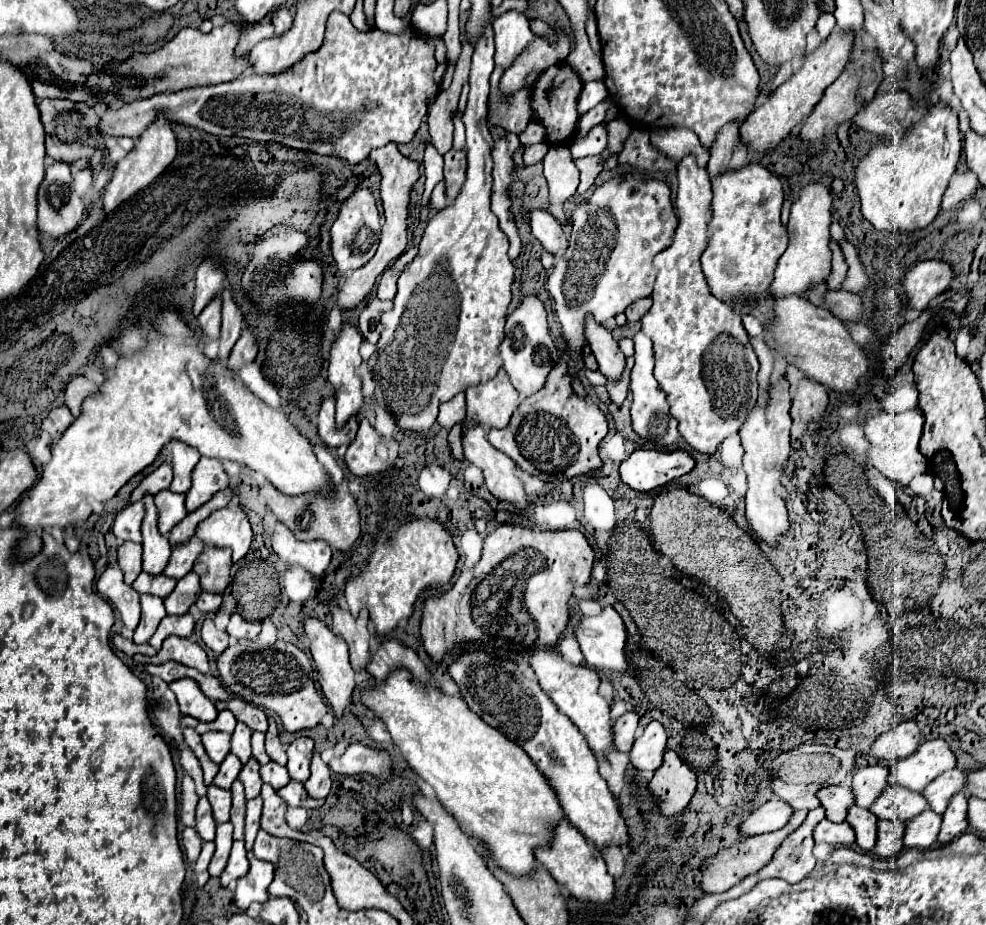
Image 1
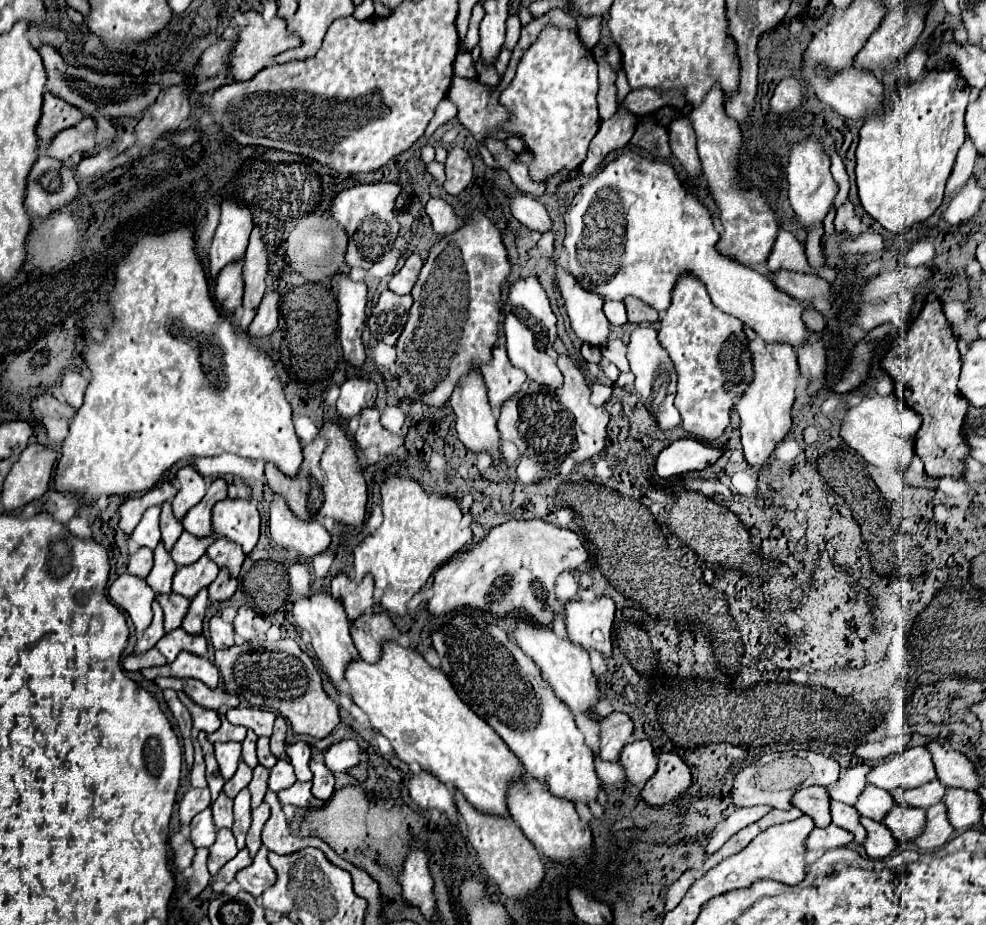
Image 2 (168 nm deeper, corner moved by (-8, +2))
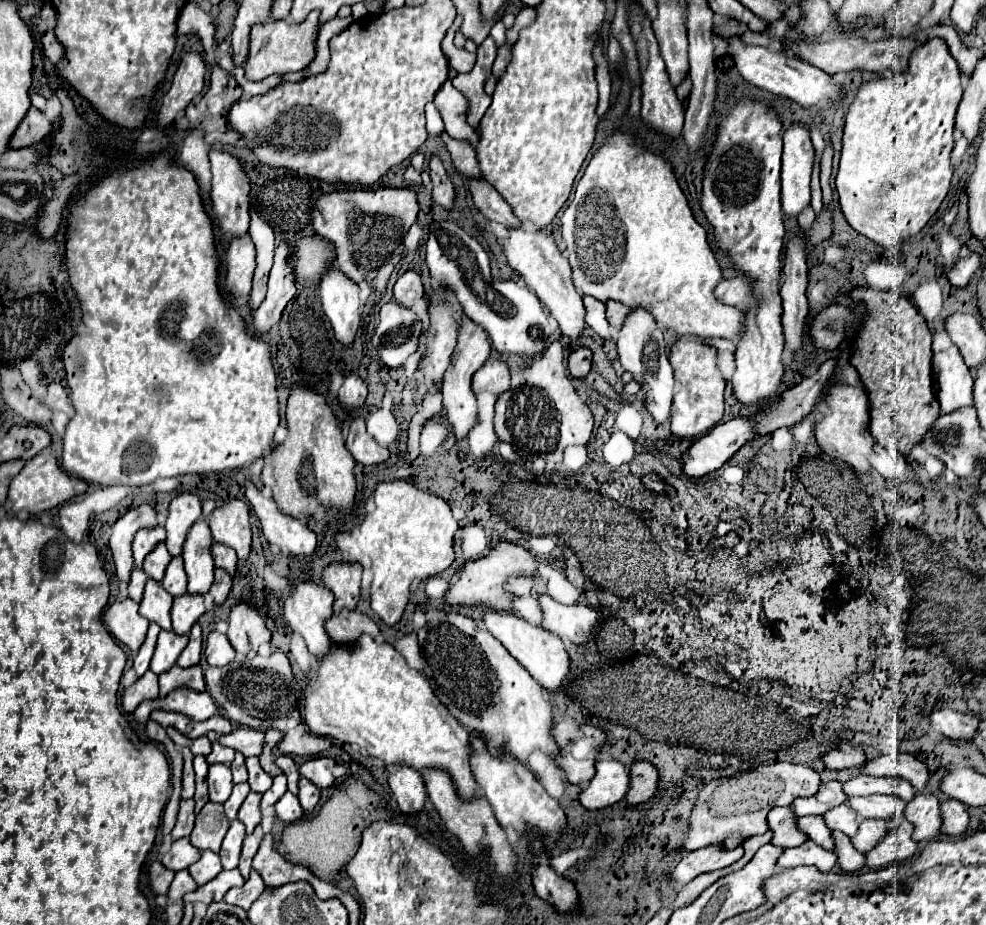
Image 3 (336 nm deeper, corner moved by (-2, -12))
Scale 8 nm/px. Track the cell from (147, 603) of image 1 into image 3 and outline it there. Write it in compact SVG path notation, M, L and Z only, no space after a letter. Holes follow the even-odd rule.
M151 624L149 626L149 632L147 632L147 638L143 642L143 646L139 648L137 656L135 656L135 662L133 662L133 668L137 672L137 676L143 676L147 670L149 670L149 662L151 662L151 656L155 652L155 644L157 644L157 636L159 636L161 628Z

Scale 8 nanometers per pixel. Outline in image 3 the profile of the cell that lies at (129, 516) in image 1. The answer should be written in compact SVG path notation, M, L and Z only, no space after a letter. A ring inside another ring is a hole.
M157 526L153 530L139 530L133 540L133 556L135 556L135 568L141 568L145 556L159 544L165 542L165 528Z

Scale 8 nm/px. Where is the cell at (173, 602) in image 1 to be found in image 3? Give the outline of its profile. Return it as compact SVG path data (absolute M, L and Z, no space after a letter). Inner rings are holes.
M195 624L195 626L191 628L191 632L189 632L189 644L187 644L187 648L183 650L183 654L179 656L177 664L179 664L181 668L189 668L189 666L199 664L199 660L201 660L201 626Z

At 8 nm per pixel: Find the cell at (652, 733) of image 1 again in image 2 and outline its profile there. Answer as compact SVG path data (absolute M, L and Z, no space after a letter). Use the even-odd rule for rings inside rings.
M649 738L631 742L621 752L621 764L627 772L627 782L637 784L639 780L645 782L657 772L657 754L653 742Z

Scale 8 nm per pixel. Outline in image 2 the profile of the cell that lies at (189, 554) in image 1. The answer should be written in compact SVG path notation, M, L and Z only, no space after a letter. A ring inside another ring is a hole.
M201 556L197 564L189 564L189 568L179 568L173 578L173 592L193 598L201 588L207 588L219 574L217 564L213 564L207 556Z

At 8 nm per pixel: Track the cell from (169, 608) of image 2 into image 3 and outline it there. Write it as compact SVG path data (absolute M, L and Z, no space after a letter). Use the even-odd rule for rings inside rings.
M161 630L159 640L157 640L157 648L151 660L151 670L155 674L163 674L167 670L171 670L171 666L175 666L181 650L187 646L189 638L187 636L177 636L175 632L165 632Z

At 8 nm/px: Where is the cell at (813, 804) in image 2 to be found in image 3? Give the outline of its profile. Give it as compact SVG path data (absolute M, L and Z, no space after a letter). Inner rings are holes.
M789 806L785 808L773 808L767 816L767 824L769 824L769 830L773 832L773 840L771 844L773 846L779 846L779 848L795 848L795 846L801 846L807 836L803 832L799 832L797 824L795 824L795 816L791 812Z

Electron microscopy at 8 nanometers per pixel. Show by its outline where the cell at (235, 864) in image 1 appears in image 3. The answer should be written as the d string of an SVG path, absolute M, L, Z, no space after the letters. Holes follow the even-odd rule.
M235 868L235 870L223 870L221 874L217 874L211 882L207 882L207 884L203 884L203 886L199 886L195 892L189 892L189 894L185 894L183 896L183 900L185 902L203 902L203 904L211 904L211 902L219 902L225 894L227 894L227 890L229 888L233 888L233 886L243 886L243 878L241 878L241 874L239 874L239 870Z

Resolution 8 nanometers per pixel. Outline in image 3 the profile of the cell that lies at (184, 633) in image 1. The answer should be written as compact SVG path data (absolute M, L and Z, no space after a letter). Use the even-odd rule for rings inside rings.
M173 666L169 672L159 676L161 698L167 696L175 688L191 688L195 692L205 692L205 680L203 680L201 668L199 666L191 666L191 668Z

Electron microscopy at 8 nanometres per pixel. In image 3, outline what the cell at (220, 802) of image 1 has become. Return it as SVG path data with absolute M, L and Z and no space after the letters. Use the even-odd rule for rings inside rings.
M207 802L201 812L197 814L197 820L195 820L195 828L189 836L191 844L197 848L197 850L213 850L213 852L219 852L221 848L221 842L229 830L229 820L223 812L223 804L213 804L213 802Z

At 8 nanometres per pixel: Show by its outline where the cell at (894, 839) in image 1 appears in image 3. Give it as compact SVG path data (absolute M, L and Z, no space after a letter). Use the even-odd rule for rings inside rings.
M833 832L833 838L835 838L835 854L837 854L837 864L841 866L841 870L845 872L855 872L855 870L861 870L865 866L865 858L861 852L857 852L853 846L851 846L851 840L849 836L841 834L841 832Z

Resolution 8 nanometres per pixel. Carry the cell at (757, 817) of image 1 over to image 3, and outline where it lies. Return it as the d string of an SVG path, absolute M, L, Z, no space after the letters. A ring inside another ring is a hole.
M717 846L689 852L681 858L681 862L675 866L673 874L669 876L669 886L673 890L681 890L687 882L697 878L699 874L731 866L739 858L741 858L741 846L737 846L735 850L727 850L727 852Z

